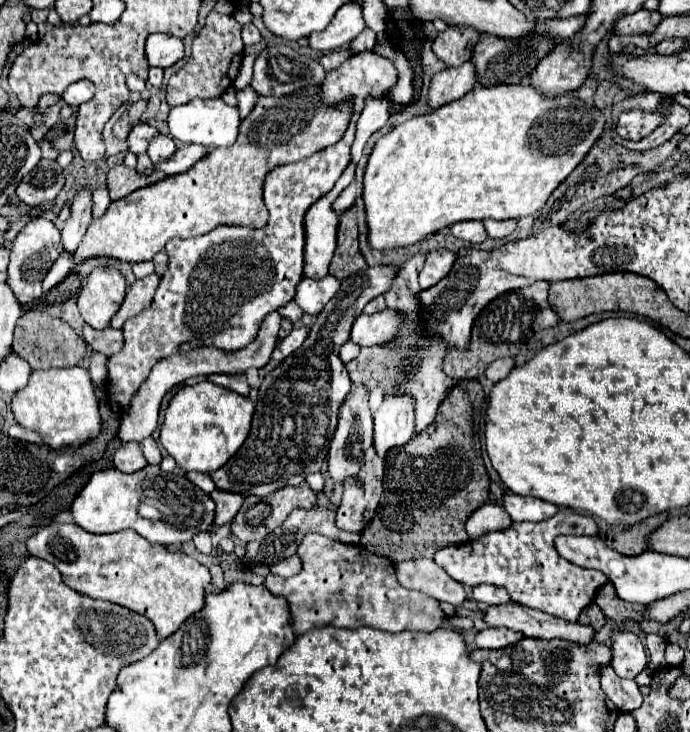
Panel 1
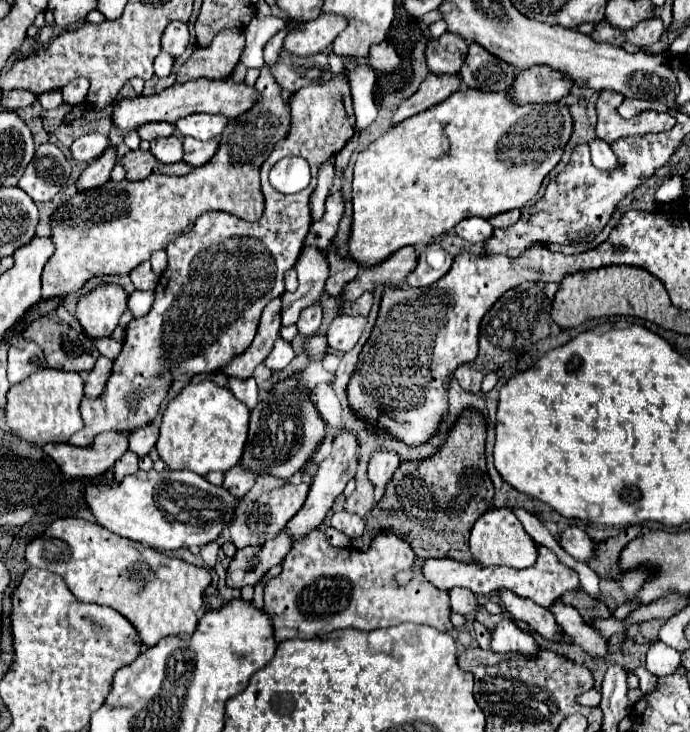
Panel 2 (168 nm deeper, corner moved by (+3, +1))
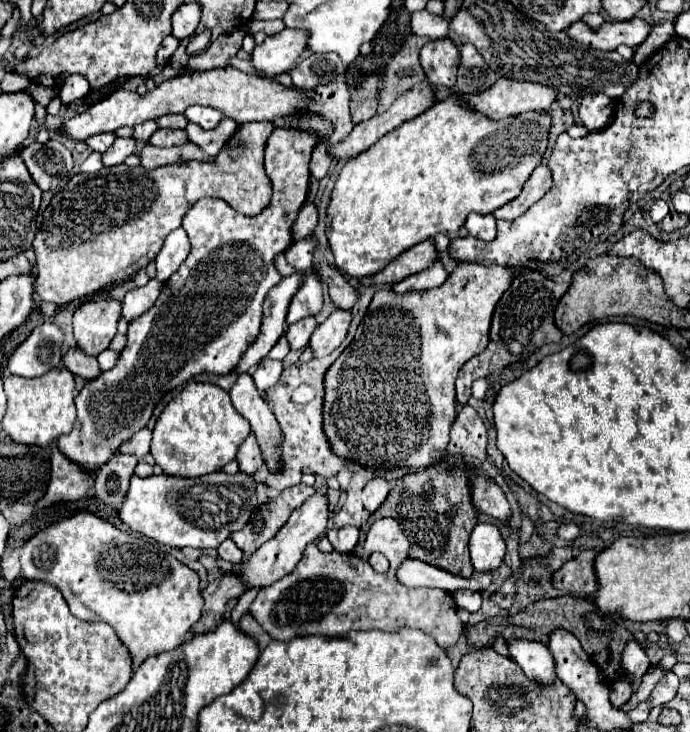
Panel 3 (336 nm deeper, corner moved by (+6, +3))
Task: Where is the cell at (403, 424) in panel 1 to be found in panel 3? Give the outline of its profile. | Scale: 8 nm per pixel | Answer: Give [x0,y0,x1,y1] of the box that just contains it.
[363,479,389,513]

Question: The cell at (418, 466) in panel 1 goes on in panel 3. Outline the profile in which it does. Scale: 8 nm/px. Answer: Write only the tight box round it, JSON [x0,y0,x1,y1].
[371,457,477,577]

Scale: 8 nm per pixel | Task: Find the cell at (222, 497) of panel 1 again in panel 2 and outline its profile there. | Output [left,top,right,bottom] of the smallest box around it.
[222,465,256,499]

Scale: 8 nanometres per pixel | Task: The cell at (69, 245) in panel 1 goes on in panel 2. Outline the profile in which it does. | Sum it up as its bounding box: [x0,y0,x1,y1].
[76,147,116,193]

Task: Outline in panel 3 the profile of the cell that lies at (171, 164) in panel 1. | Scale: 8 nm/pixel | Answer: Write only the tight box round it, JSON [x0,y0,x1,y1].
[187,117,239,157]

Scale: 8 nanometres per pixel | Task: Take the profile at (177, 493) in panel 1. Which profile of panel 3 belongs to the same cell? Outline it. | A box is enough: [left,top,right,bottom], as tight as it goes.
[119,471,267,549]

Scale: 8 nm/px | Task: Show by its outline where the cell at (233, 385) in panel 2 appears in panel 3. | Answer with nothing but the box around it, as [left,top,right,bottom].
[229,373,283,475]

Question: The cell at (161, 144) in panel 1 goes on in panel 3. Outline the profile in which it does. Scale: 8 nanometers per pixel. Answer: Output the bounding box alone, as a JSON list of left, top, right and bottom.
[149,129,187,147]

